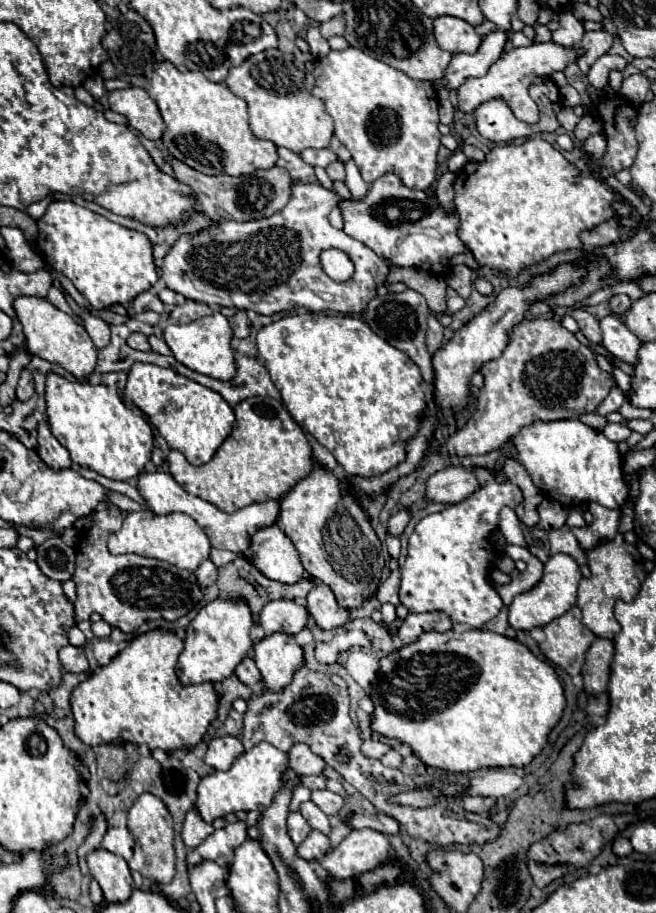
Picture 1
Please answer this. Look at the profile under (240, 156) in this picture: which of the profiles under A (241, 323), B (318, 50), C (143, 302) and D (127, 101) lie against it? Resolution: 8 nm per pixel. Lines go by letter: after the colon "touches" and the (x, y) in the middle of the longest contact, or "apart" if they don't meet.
A: apart
B: apart
C: apart
D: touches (158, 110)

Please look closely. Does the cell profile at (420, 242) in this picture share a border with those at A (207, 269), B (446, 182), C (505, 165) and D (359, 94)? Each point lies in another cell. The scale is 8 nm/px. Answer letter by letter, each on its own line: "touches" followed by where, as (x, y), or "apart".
A: touches (366, 246)
B: touches (440, 201)
C: touches (458, 229)
D: touches (401, 181)

